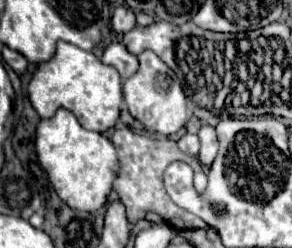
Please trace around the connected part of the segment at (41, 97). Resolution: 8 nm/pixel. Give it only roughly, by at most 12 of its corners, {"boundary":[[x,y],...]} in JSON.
{"boundary":[[58,42],[28,98],[42,118],[66,108],[86,130],[118,122],[116,68]]}

